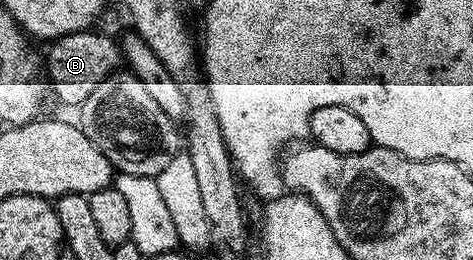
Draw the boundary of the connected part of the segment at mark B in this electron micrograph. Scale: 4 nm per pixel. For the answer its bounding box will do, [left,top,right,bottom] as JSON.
[49,30,123,106]

